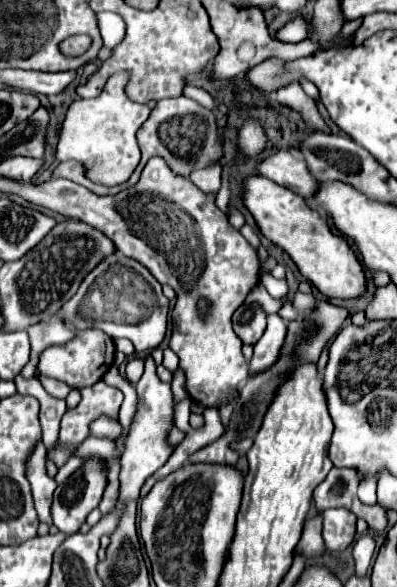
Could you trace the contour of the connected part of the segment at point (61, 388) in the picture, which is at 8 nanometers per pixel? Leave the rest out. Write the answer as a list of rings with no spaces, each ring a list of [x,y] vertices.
[[[41,376],[39,380],[41,380],[43,388],[45,388],[51,396],[55,396],[55,398],[67,398],[67,394],[73,390],[73,388],[69,388],[65,382],[57,382],[57,380],[51,380],[51,378],[45,378],[45,376]]]

